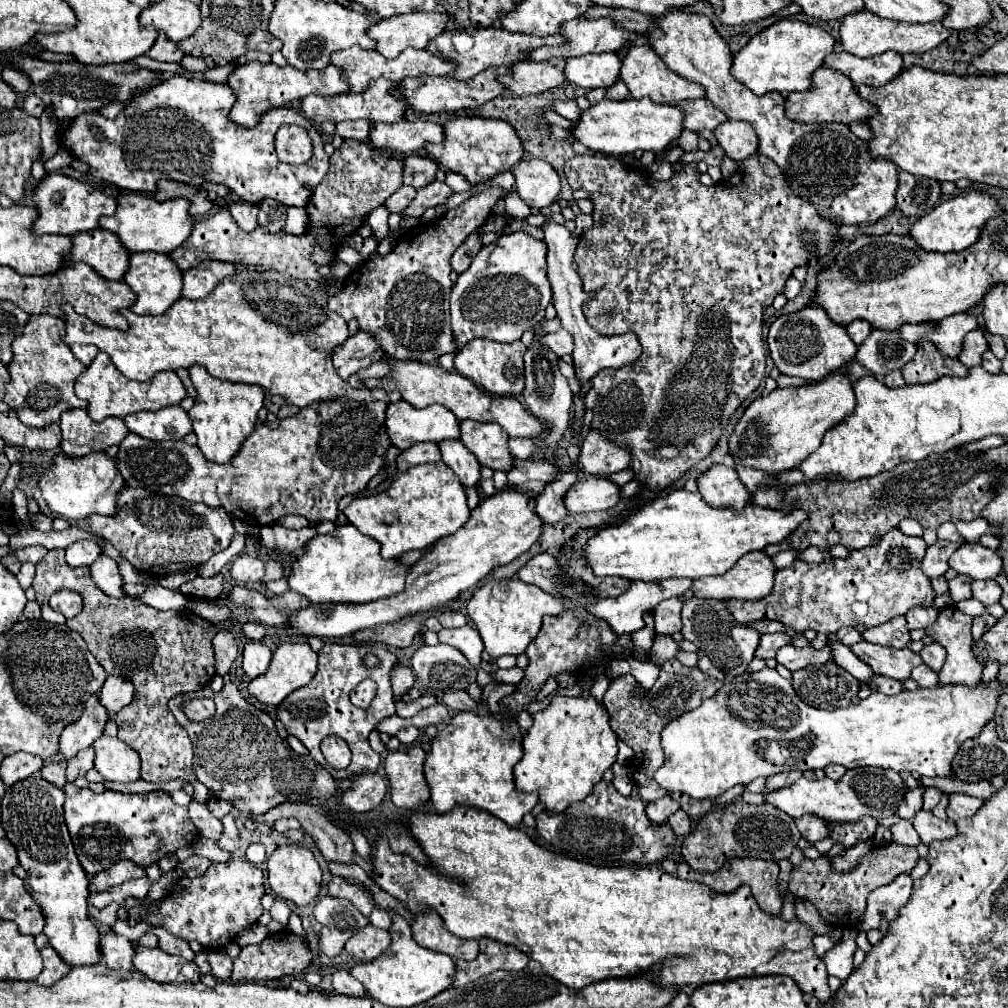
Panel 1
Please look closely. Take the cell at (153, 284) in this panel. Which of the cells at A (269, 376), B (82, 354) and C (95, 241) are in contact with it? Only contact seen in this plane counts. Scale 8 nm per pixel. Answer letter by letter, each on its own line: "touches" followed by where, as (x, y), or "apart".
A: touches (152, 314)
B: apart
C: touches (127, 266)

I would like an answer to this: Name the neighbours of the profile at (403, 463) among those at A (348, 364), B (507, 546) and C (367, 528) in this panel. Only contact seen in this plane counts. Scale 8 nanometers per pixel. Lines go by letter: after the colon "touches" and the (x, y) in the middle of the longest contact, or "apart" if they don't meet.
A: apart
B: apart
C: touches (418, 465)

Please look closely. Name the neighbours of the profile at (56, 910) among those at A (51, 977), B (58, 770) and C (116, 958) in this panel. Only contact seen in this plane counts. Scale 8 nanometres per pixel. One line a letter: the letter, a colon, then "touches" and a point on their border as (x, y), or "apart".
A: touches (60, 956)
B: touches (49, 781)
C: touches (100, 949)

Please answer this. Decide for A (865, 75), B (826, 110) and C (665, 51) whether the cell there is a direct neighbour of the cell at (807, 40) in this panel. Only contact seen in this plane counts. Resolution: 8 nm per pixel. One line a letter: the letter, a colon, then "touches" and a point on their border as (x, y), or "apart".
A: touches (825, 57)
B: touches (810, 81)
C: touches (747, 86)

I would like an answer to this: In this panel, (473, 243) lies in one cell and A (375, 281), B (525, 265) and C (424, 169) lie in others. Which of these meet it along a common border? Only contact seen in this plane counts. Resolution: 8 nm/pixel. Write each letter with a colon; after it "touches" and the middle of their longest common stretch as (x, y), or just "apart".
A: touches (457, 248)
B: touches (471, 261)
C: apart

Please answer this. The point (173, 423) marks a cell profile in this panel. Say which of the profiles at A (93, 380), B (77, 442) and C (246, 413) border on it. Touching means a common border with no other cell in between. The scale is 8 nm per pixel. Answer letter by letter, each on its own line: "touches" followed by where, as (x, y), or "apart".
A: touches (152, 410)
B: touches (126, 425)
C: touches (190, 421)

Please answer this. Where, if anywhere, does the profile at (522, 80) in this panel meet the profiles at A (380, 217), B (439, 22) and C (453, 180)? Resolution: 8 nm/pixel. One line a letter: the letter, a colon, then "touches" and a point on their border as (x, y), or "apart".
A: apart
B: apart
C: apart

